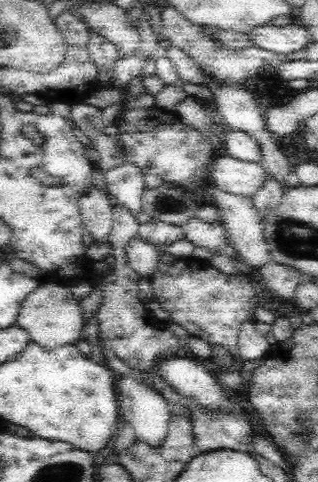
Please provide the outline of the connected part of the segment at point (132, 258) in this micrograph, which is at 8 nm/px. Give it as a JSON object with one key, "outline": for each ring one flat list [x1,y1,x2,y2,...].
{"outline":[[138,234,132,241,128,242,126,259,130,268,138,273,140,279,144,277,150,279,151,275,157,270,160,256,161,253,154,245,144,242]]}

